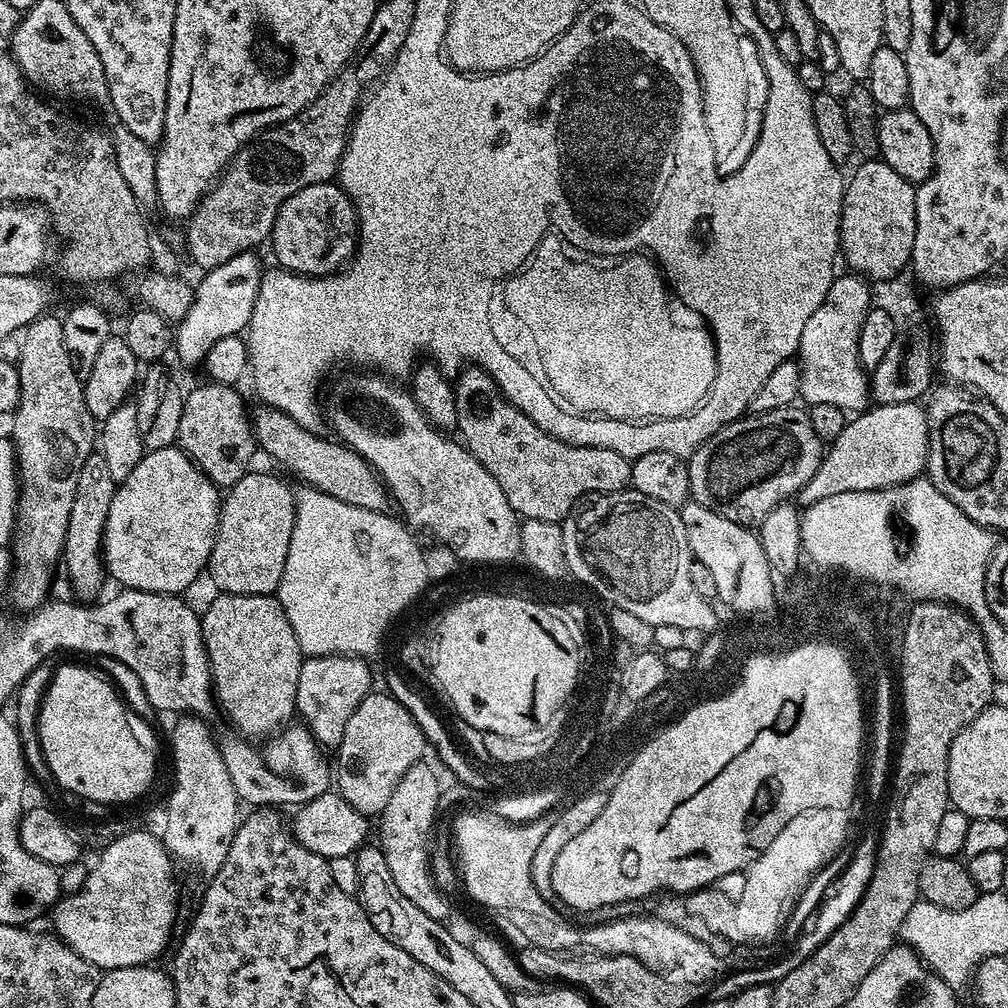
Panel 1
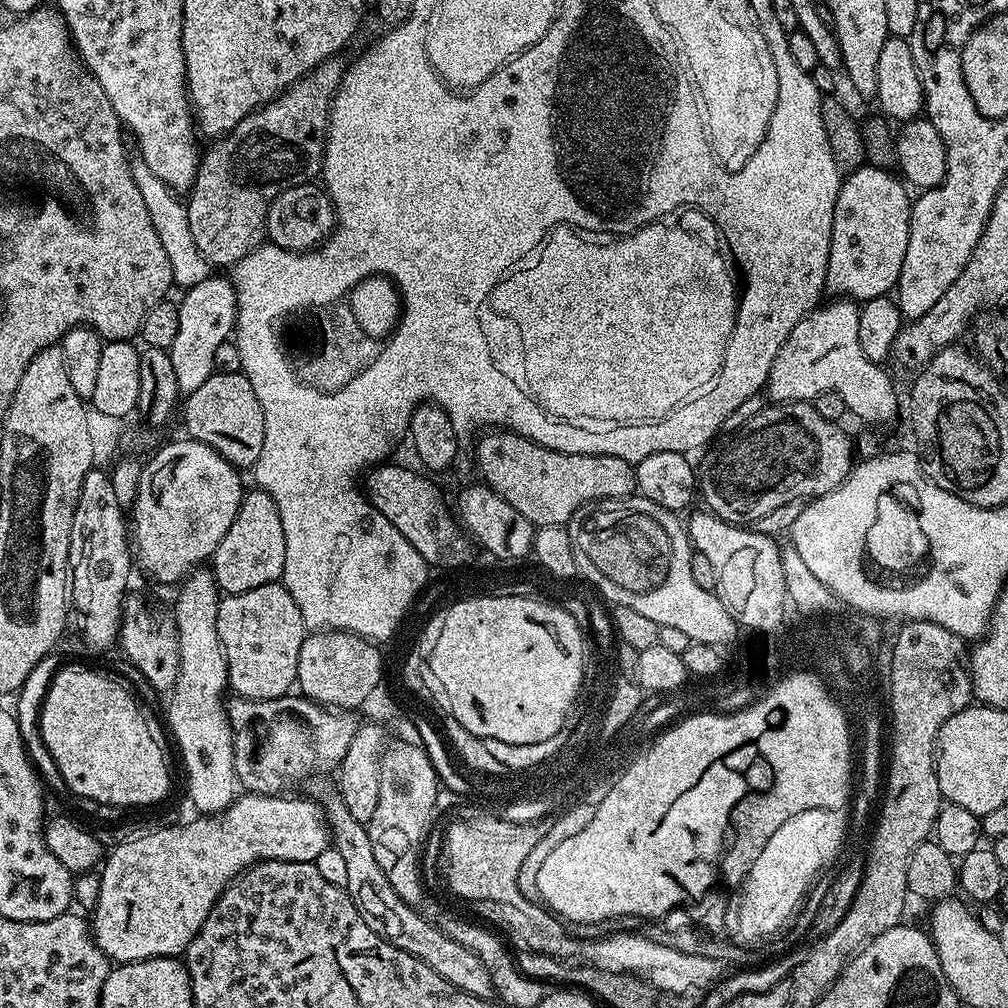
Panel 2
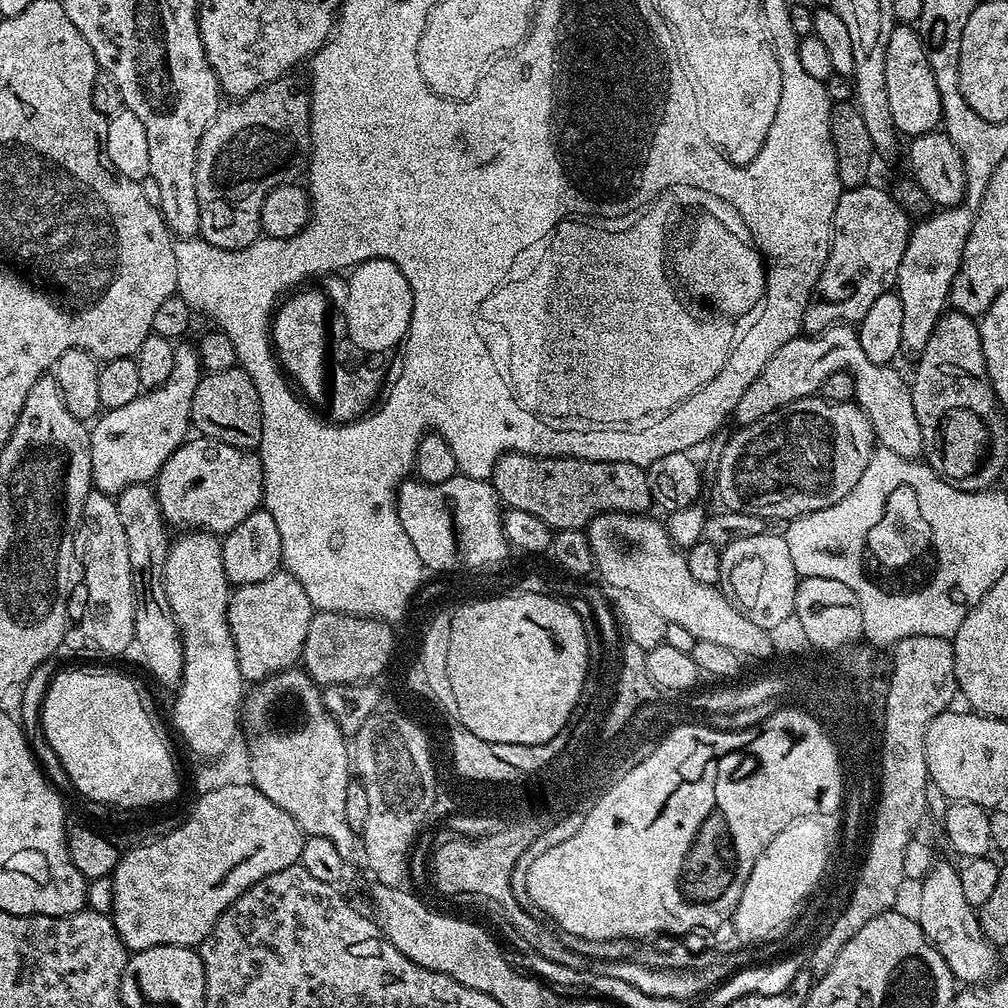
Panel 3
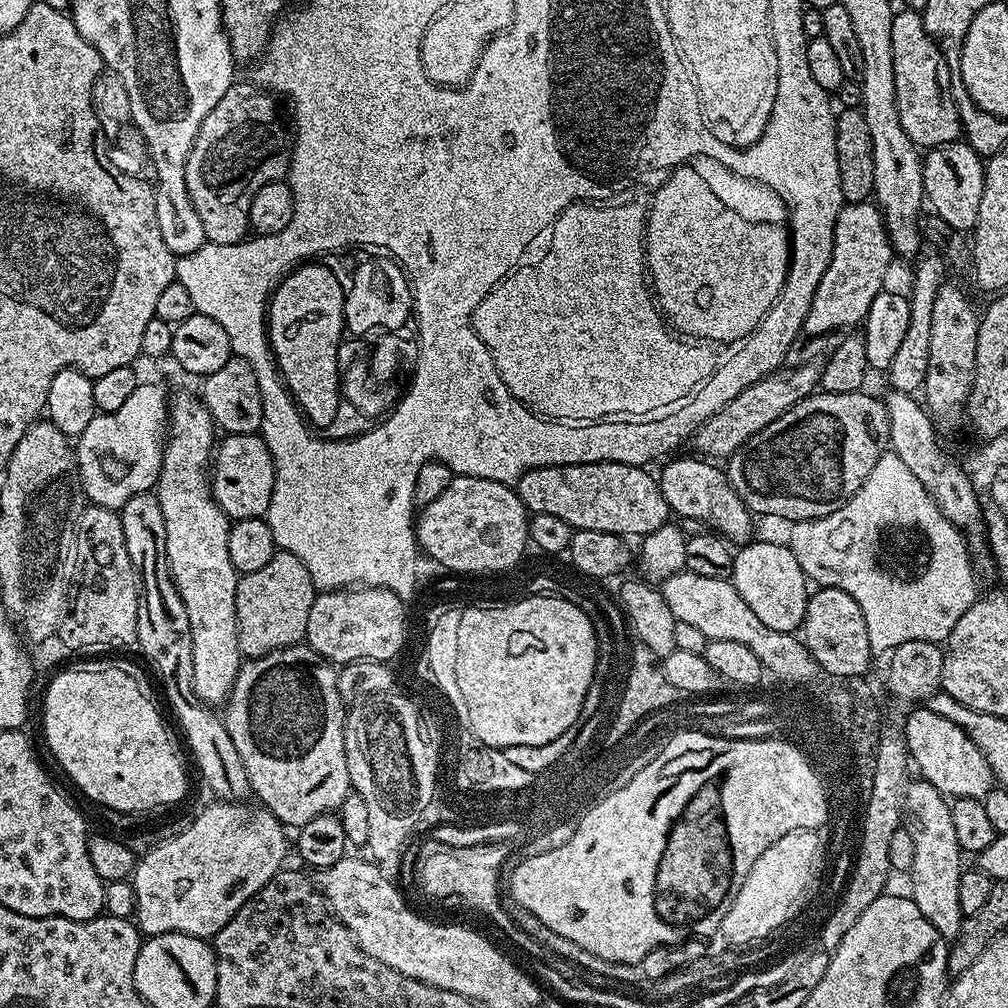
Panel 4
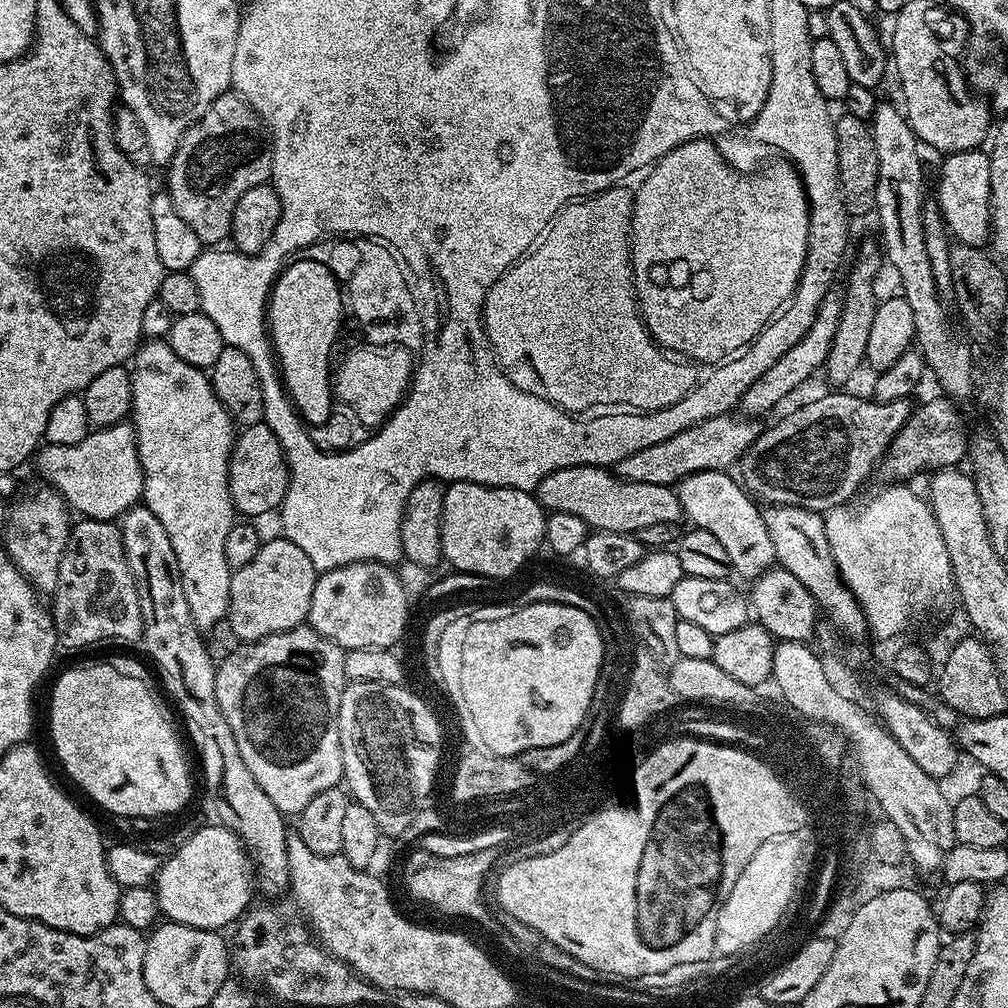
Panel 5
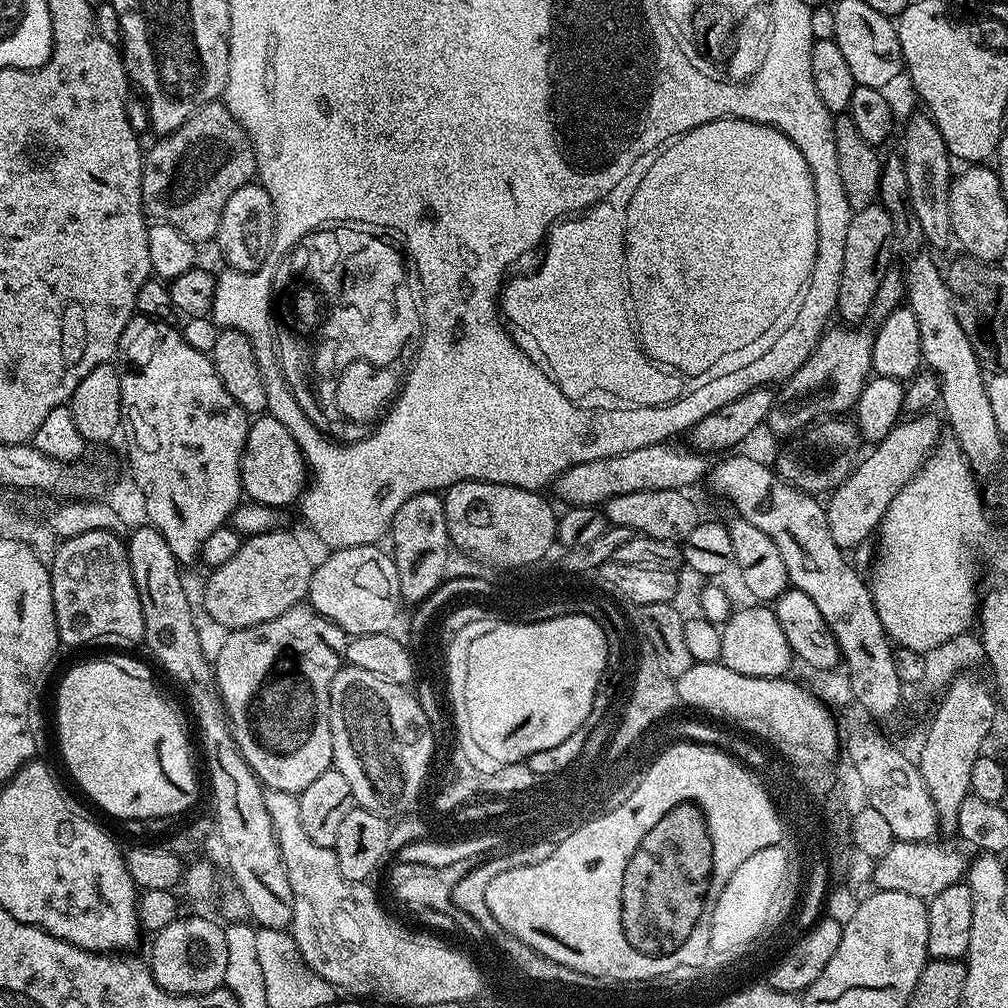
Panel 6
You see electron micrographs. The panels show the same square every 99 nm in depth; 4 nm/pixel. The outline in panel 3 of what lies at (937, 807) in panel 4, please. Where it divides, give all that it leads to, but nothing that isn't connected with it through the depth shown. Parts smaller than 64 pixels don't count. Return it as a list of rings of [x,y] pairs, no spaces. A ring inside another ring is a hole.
[[[933,863],[928,875],[919,881],[920,916],[918,923],[926,938],[942,954],[946,966],[950,966],[953,977],[961,985],[985,983],[997,971],[997,949],[985,938],[980,929],[980,917],[977,909],[966,902],[966,893],[962,891],[960,869],[954,863]],[[996,968],[996,969],[995,969]]]

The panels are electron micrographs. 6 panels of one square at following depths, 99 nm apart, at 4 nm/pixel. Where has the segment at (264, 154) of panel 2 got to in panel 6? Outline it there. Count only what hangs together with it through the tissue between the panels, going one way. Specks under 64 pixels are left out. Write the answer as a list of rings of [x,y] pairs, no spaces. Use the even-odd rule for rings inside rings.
[[[213,102],[202,106],[190,118],[186,118],[186,122],[182,122],[182,126],[178,126],[178,130],[161,135],[160,140],[151,149],[150,147],[144,153],[144,169],[142,170],[142,202],[144,203],[144,211],[153,221],[163,222],[174,226],[174,230],[182,230],[182,234],[186,234],[186,238],[190,238],[192,243],[197,246],[203,246],[204,243],[215,241],[216,231],[220,229],[220,219],[222,218],[222,210],[226,206],[226,198],[230,198],[230,194],[234,194],[234,190],[238,190],[244,184],[253,183],[256,176],[256,151],[250,142],[248,132],[234,118],[234,114],[230,114],[230,110],[223,102]]]

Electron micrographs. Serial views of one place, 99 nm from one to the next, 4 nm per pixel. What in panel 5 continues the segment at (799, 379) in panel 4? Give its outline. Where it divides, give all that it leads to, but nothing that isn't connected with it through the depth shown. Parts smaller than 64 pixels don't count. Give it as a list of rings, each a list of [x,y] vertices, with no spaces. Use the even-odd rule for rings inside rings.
[[[725,414],[706,418],[666,442],[657,442],[655,446],[646,446],[646,450],[637,450],[630,458],[614,465],[617,476],[630,482],[650,482],[653,486],[676,486],[690,474],[706,470],[722,472],[739,465],[746,450],[760,437],[762,424],[759,419],[749,418],[743,414]]]

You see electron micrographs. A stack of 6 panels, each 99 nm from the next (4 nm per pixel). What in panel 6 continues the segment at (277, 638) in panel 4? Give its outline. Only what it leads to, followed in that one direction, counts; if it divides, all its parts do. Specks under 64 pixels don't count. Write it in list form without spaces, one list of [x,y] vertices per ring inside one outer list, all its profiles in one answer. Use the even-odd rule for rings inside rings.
[[[280,531],[247,537],[228,562],[211,569],[212,577],[204,584],[204,612],[224,630],[270,622],[307,597],[314,560],[290,533]]]

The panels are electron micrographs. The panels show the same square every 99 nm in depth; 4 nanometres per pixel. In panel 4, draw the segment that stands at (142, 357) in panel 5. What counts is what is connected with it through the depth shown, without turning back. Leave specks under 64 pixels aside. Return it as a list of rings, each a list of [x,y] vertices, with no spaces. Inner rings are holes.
[[[199,395],[180,396],[171,401],[168,410],[168,422],[166,425],[166,439],[163,441],[164,457],[160,467],[160,476],[156,479],[155,493],[158,498],[158,506],[162,506],[162,519],[166,521],[166,554],[168,555],[168,569],[172,575],[174,586],[182,598],[182,606],[186,606],[186,618],[190,618],[190,646],[194,654],[194,682],[196,683],[196,693],[198,698],[209,706],[220,706],[225,703],[234,684],[234,678],[238,674],[242,657],[238,646],[238,618],[236,617],[236,581],[238,573],[234,562],[230,562],[230,534],[228,533],[230,521],[228,516],[216,504],[212,497],[212,486],[210,483],[210,465],[214,455],[214,449],[218,443],[218,429],[216,423],[212,421],[210,410],[206,410],[204,401]]]

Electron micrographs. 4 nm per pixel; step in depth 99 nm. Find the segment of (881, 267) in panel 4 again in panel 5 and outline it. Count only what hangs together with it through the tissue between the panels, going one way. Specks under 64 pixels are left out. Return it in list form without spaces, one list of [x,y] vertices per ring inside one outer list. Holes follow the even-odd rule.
[[[839,291],[826,294],[822,306],[818,306],[818,314],[810,330],[802,334],[802,342],[798,342],[798,346],[790,346],[790,350],[786,350],[786,354],[782,354],[782,358],[778,358],[778,362],[774,362],[774,366],[770,366],[770,370],[766,370],[766,374],[762,374],[762,378],[758,378],[758,382],[754,382],[746,394],[742,394],[738,408],[743,415],[749,418],[764,417],[766,412],[774,411],[795,388],[802,387],[816,371],[823,369],[834,342],[834,330],[838,330],[838,318],[842,318],[843,305]]]

